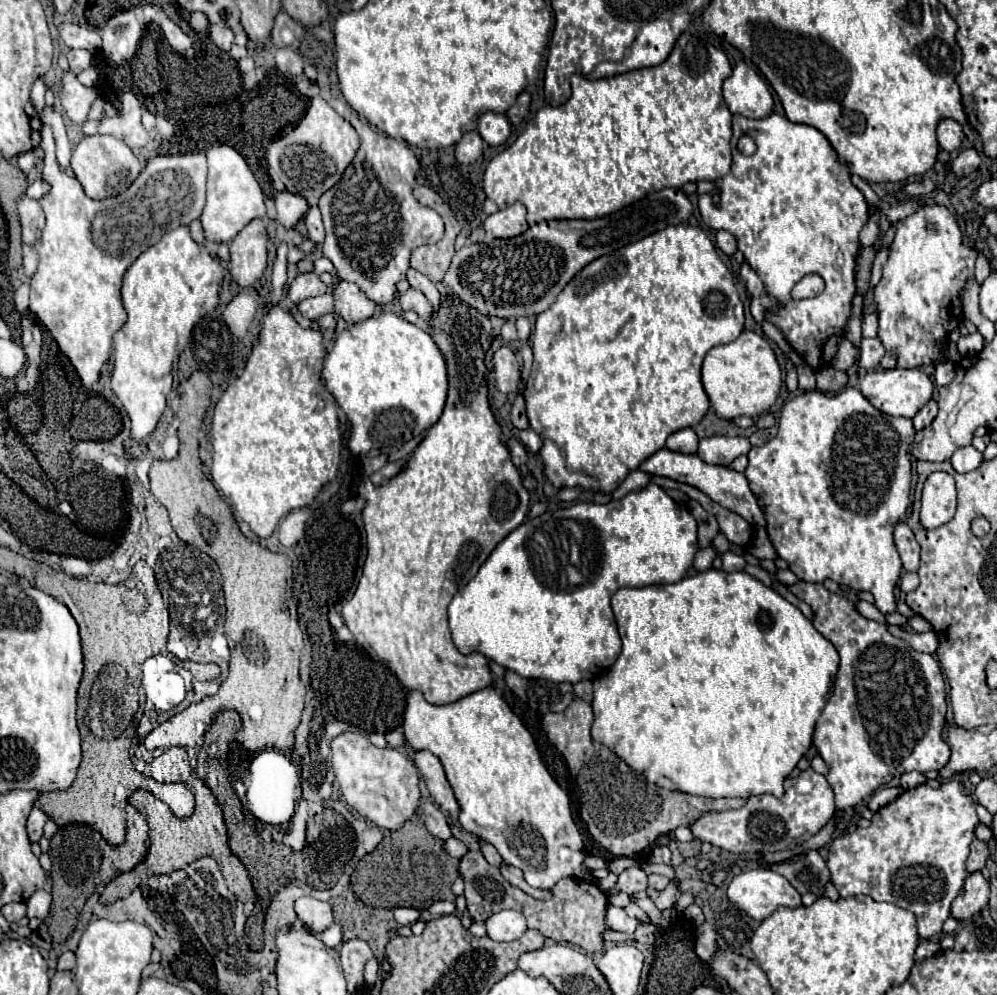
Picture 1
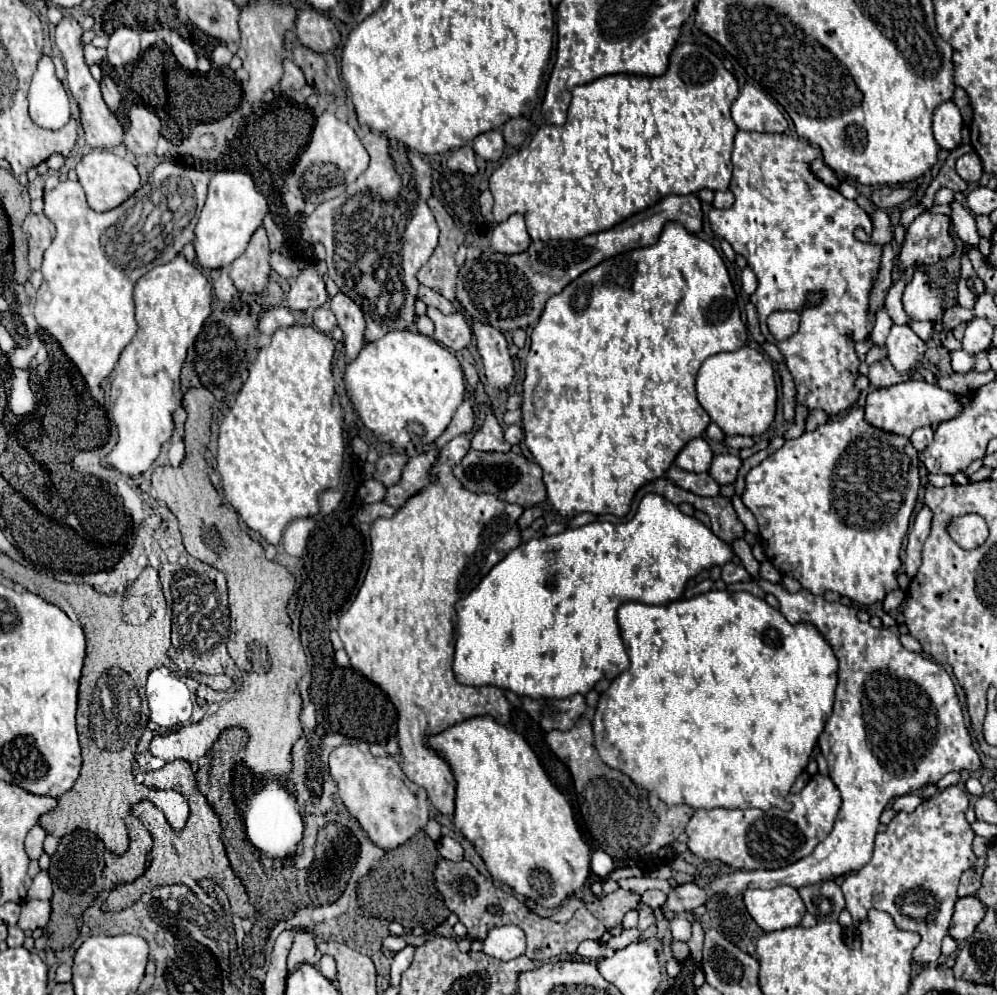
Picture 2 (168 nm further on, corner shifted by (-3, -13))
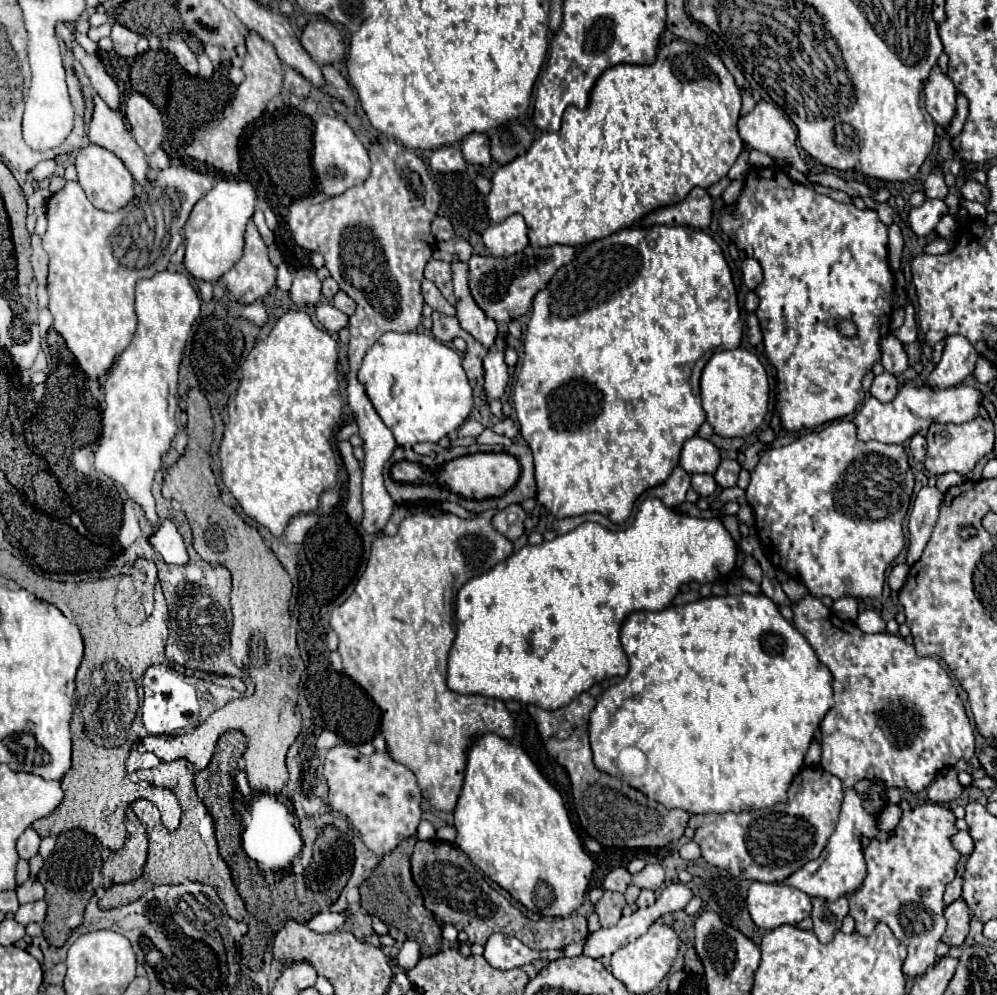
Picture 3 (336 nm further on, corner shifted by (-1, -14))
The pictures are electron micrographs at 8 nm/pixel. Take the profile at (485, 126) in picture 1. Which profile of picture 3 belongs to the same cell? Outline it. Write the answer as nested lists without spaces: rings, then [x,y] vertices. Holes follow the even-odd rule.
[[[473,132],[473,134],[465,136],[465,140],[463,140],[463,156],[471,164],[489,166],[491,164],[491,148],[489,148],[487,136],[479,134],[479,132]]]

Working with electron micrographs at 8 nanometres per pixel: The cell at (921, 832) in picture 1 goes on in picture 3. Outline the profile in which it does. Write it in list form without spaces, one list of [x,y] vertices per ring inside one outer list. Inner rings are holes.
[[[921,804],[917,808],[911,808],[909,812],[903,812],[901,822],[893,830],[893,836],[885,842],[873,838],[865,848],[865,860],[867,860],[867,878],[863,884],[849,894],[849,916],[855,920],[855,930],[863,936],[869,936],[877,922],[885,922],[893,934],[907,946],[909,954],[903,962],[903,974],[905,976],[921,976],[929,966],[937,962],[935,948],[945,932],[945,904],[943,904],[943,892],[945,886],[955,876],[955,866],[961,860],[961,854],[955,850],[951,838],[957,834],[955,826],[955,814],[947,804]]]

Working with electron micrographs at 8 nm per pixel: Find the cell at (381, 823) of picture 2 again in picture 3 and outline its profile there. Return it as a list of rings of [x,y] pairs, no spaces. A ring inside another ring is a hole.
[[[335,746],[325,756],[325,778],[329,784],[329,804],[345,814],[361,834],[365,846],[377,856],[397,848],[417,832],[421,822],[421,788],[411,770],[397,764],[389,754],[361,756],[355,746]]]

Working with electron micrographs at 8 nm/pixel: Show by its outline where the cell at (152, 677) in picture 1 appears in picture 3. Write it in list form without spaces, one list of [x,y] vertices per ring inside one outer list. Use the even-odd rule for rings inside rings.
[[[151,666],[143,678],[145,700],[143,700],[143,726],[153,736],[175,734],[177,730],[195,724],[199,718],[199,702],[197,692],[191,684],[185,682],[185,676],[167,666]]]

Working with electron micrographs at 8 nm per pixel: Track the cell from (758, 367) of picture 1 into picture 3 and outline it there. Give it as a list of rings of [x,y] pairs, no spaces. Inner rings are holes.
[[[745,348],[715,352],[700,377],[701,402],[707,422],[715,434],[725,438],[745,438],[765,420],[769,406],[769,378],[755,354]]]

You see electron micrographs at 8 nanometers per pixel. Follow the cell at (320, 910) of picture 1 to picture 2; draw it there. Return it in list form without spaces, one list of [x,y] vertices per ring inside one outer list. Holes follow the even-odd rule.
[[[299,931],[293,939],[293,947],[289,951],[289,957],[287,957],[287,971],[289,975],[297,971],[299,965],[303,963],[309,963],[309,965],[317,965],[321,959],[319,955],[319,949],[315,945],[315,937],[307,931]]]

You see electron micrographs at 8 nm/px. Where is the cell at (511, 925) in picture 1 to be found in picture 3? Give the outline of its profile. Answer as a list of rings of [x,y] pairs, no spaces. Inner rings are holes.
[[[493,934],[485,944],[483,956],[493,968],[509,970],[523,964],[533,964],[537,960],[557,960],[563,956],[563,950],[531,950],[513,936]]]

